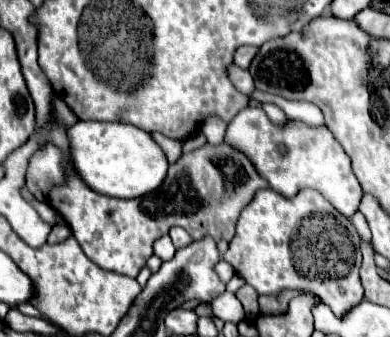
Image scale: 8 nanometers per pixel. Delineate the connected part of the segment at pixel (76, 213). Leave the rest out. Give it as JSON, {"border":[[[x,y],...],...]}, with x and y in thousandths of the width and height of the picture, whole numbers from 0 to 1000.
{"border":[[[392,395],[387,407],[413,430],[433,484],[444,484],[423,537],[392,573],[310,596],[300,585],[259,585],[254,573],[238,573],[238,561],[208,549],[208,525],[177,525],[177,549],[136,555],[136,573],[121,585],[121,608],[182,674],[187,703],[203,715],[218,757],[259,798],[326,822],[351,822],[392,757],[392,721],[428,697],[449,668],[469,674],[500,715],[521,703],[592,715],[613,632],[664,561],[690,555],[649,484],[582,424],[526,424],[515,442],[464,466],[469,418],[438,407],[418,412],[413,395]]]}

